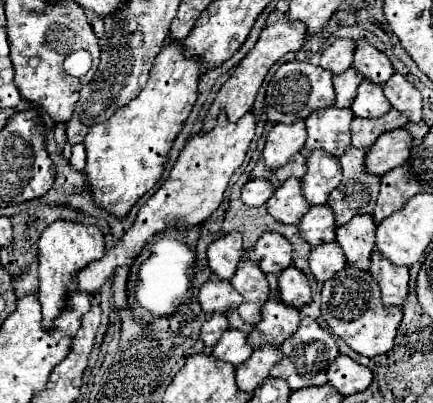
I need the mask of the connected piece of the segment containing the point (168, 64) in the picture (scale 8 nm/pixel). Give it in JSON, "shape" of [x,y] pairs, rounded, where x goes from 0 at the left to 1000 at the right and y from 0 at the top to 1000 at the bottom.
{"shape":[[[383,99],[370,129],[351,149],[346,194],[337,213],[323,223],[314,243],[305,243],[291,263],[273,268],[254,298],[245,298],[231,313],[212,313],[199,333],[194,362],[199,362],[199,452],[217,476],[217,491],[231,511],[240,511],[249,526],[259,526],[273,541],[286,541],[296,521],[314,506],[323,486],[333,486],[374,437],[388,372],[406,342],[406,333],[420,318],[420,303],[434,293],[448,253],[453,253],[453,218],[457,194],[471,174],[471,159],[453,139],[430,139],[425,119],[411,99]]]}

